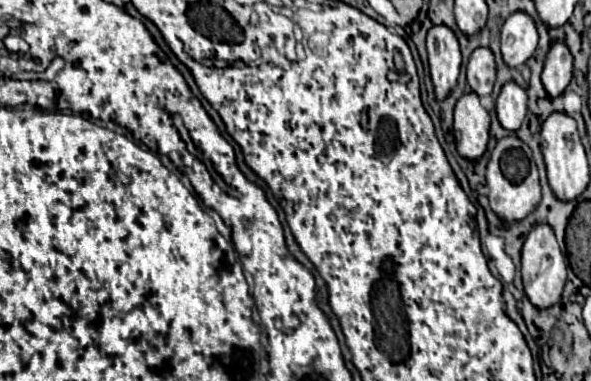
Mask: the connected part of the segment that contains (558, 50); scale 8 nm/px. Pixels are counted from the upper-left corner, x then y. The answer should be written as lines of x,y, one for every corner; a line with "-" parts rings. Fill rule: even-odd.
554,41
550,45
542,71
542,83
550,97
560,97
566,91
566,87
572,81
572,69
574,69
572,53
564,43

